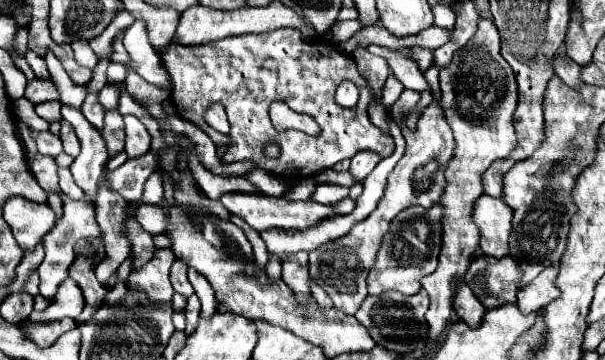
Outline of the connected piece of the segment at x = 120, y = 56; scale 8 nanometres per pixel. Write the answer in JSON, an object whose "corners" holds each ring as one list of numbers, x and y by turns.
{"corners":[[119,34,118,38,116,38,113,44,113,53,111,56,111,61,121,63,121,64,128,64,129,56,122,43,123,36,124,36,123,34]]}

